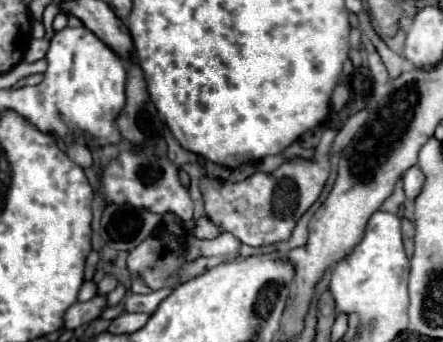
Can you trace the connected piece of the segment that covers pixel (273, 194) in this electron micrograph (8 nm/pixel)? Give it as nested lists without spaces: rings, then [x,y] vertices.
[[[327,129],[309,159],[291,159],[273,173],[253,173],[245,181],[231,183],[215,177],[201,177],[199,189],[205,201],[205,213],[225,231],[239,237],[245,245],[263,247],[289,241],[301,215],[319,199],[329,177],[329,155],[333,145],[333,129]]]

